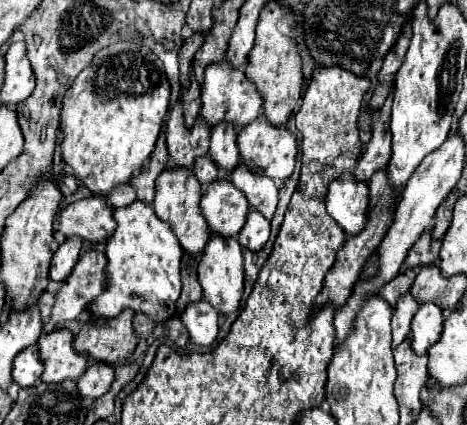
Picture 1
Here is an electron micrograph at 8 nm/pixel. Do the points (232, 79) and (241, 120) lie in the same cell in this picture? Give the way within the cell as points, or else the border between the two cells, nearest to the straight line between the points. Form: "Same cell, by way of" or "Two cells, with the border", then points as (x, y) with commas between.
Same cell, by way of (234, 100)

